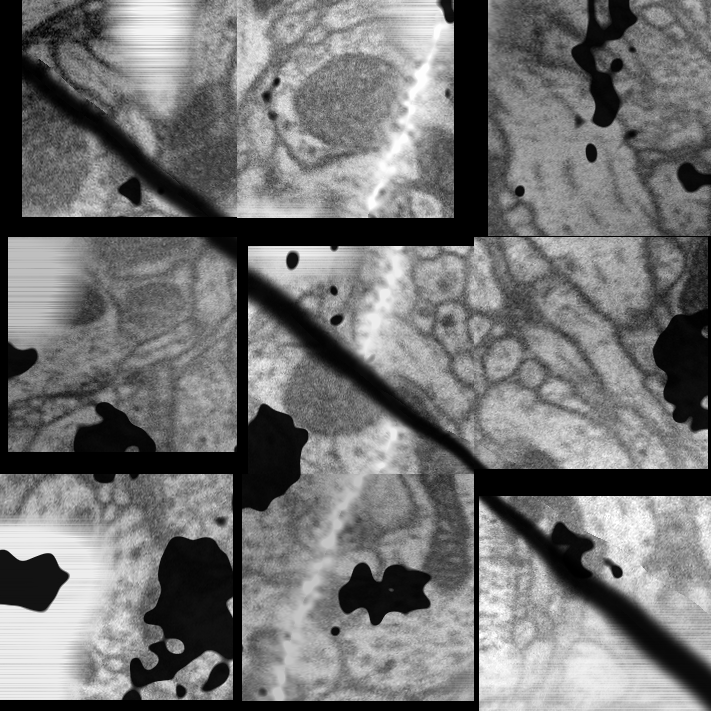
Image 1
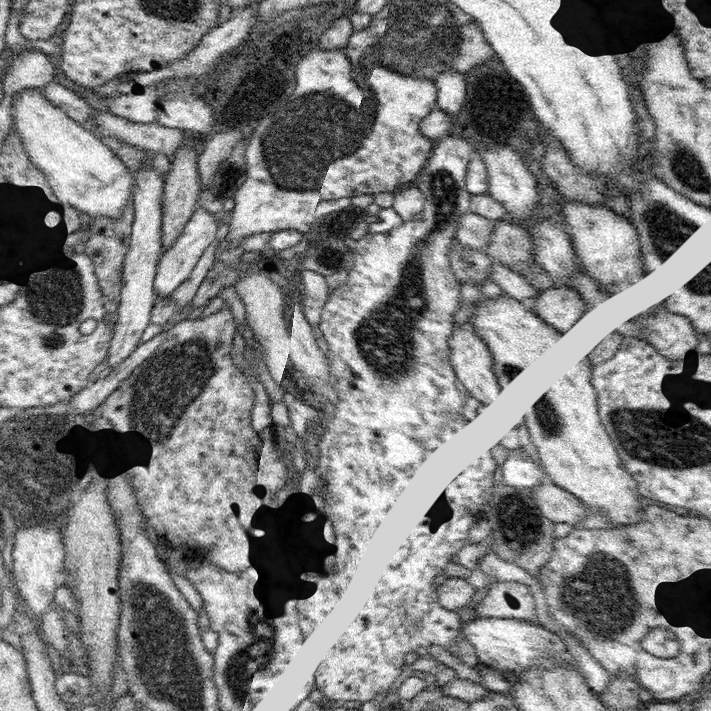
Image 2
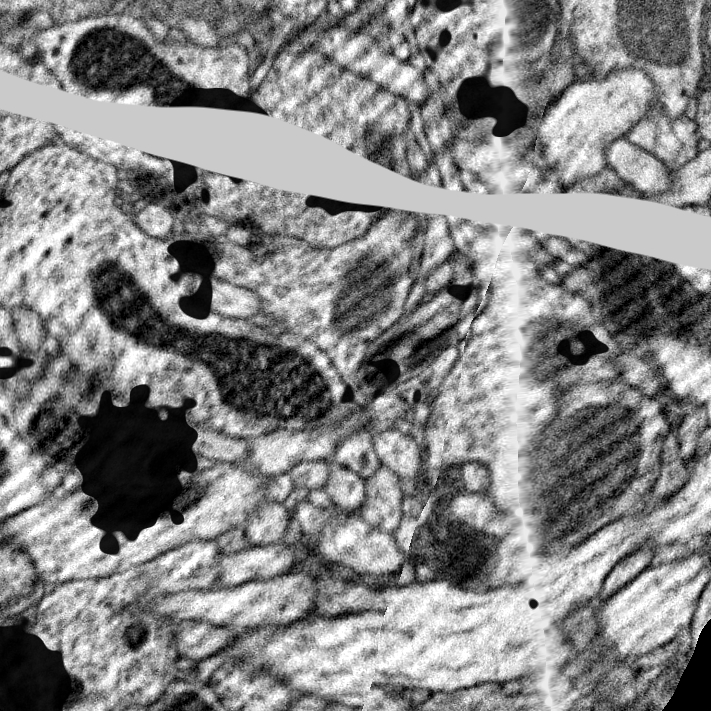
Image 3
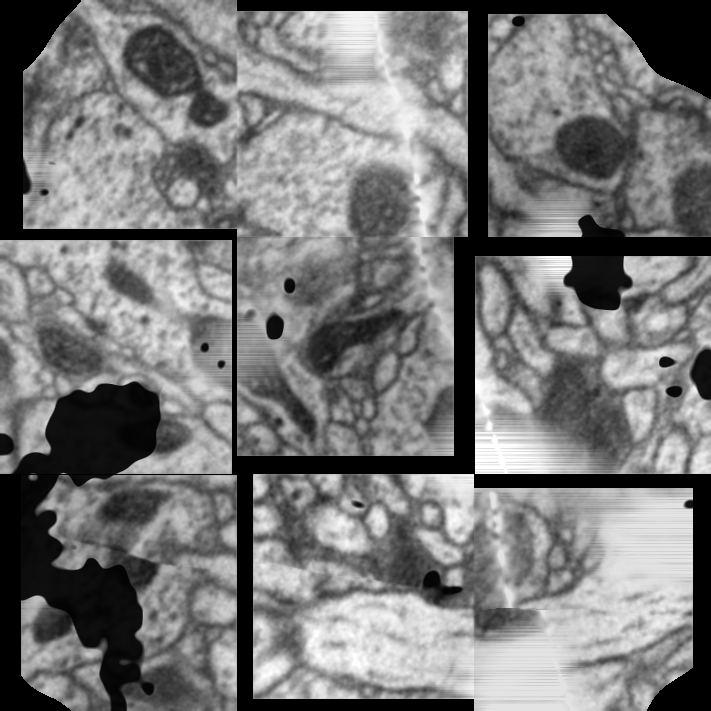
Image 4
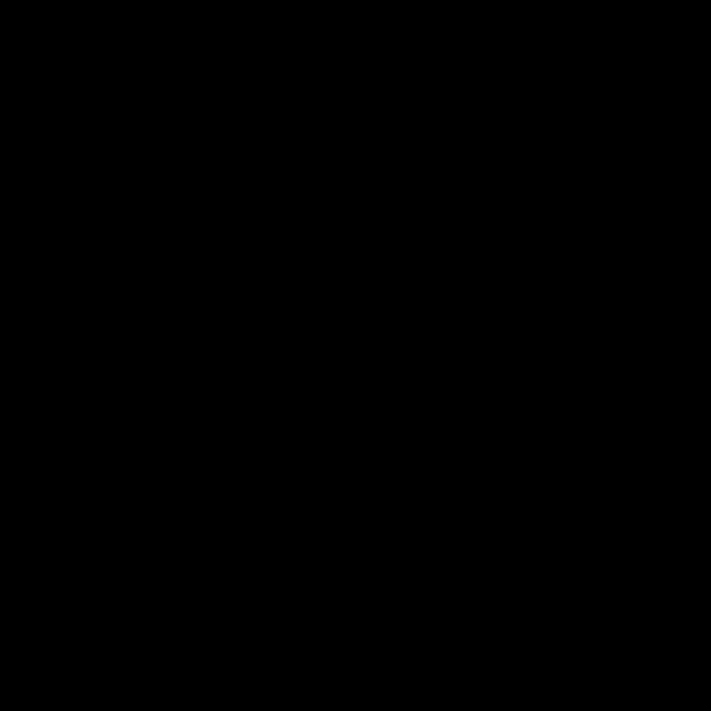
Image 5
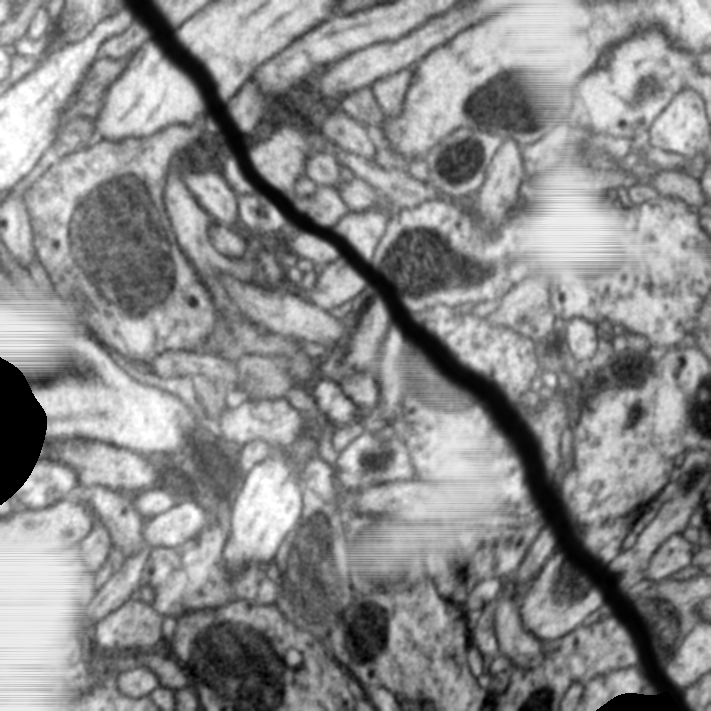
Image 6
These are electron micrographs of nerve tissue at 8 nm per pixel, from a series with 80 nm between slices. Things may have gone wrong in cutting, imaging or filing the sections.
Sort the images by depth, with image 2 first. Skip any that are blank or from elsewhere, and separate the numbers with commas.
2, 4, 3, 1, 6

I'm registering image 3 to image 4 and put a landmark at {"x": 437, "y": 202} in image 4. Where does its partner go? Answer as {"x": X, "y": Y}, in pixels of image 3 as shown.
{"x": 431, "y": 157}

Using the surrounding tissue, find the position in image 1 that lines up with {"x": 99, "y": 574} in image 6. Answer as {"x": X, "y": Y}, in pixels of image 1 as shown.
{"x": 88, "y": 36}

